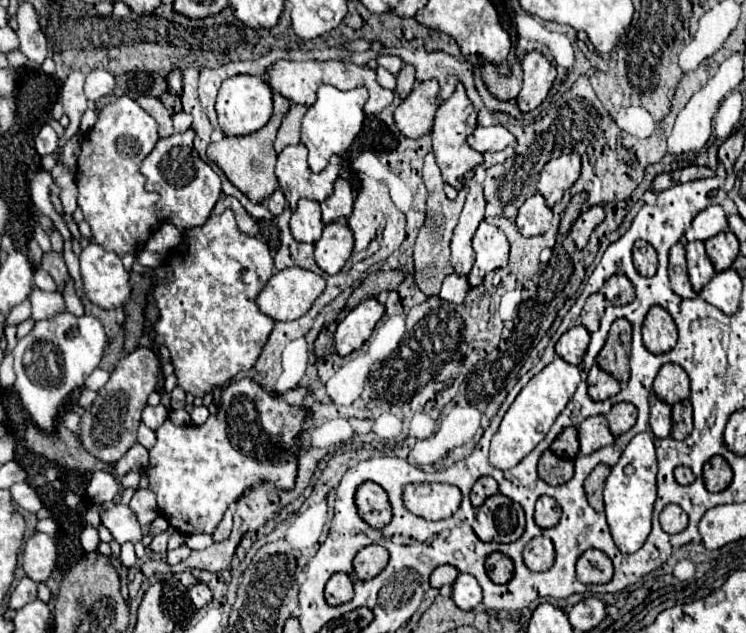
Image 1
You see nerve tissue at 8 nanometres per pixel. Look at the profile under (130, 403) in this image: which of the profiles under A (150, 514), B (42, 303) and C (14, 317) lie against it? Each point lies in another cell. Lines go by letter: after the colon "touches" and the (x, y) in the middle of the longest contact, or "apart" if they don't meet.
A: apart
B: apart
C: apart

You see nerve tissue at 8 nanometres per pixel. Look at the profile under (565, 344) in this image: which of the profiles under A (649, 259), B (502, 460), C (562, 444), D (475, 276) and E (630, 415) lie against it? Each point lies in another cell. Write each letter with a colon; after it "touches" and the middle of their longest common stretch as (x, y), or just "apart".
A: apart
B: touches (567, 361)
C: apart
D: apart
E: apart

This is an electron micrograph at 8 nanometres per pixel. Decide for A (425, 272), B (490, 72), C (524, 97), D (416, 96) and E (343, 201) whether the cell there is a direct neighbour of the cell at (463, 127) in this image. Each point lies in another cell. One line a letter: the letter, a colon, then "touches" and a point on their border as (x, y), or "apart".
A: touches (438, 167)
B: apart
C: apart
D: touches (433, 119)
E: apart

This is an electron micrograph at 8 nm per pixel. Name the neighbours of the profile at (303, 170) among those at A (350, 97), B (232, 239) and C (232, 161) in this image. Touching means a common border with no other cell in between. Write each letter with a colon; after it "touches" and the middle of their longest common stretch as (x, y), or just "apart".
A: touches (307, 159)
B: apart
C: touches (274, 171)

